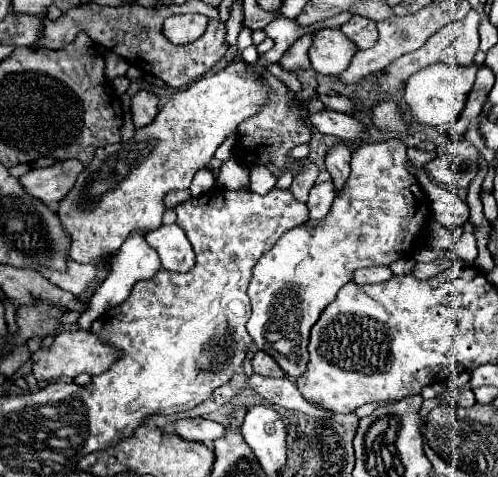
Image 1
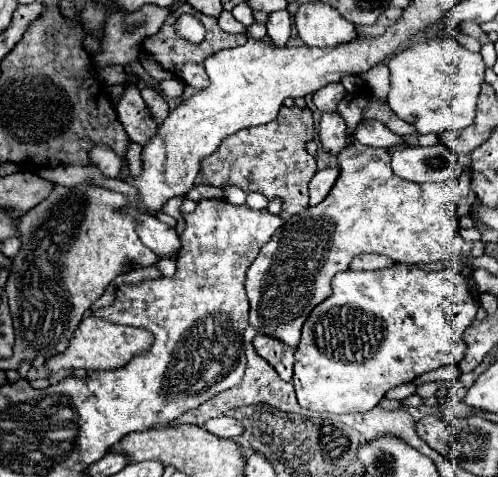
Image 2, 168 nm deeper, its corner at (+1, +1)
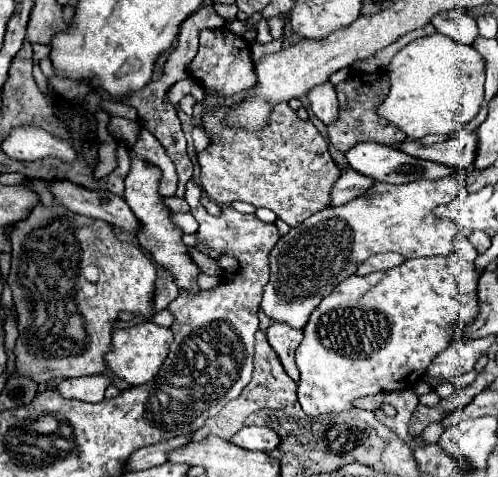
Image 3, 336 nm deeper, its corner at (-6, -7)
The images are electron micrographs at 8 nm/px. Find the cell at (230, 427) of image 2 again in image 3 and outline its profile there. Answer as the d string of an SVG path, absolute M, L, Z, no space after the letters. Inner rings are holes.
M245 426L231 438L231 442L245 450L269 452L269 450L277 448L279 436L271 428L265 428L265 426L263 428L261 426Z

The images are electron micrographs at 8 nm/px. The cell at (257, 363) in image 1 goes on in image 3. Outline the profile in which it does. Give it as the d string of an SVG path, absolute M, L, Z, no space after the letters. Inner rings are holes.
M273 322L267 328L265 334L267 334L267 340L269 340L271 348L277 352L277 356L279 356L285 372L289 374L289 378L293 378L295 382L299 382L299 370L295 366L295 350L297 350L297 346L303 340L301 330L293 330L287 324Z

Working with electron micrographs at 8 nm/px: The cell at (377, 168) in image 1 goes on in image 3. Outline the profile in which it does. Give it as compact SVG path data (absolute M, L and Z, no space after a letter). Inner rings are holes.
M453 176L439 178L435 182L409 182L401 186L373 182L371 192L365 192L363 196L357 196L355 200L349 200L347 204L341 204L337 208L327 206L319 210L297 228L291 228L273 246L269 254L271 276L267 286L263 288L261 310L273 322L279 320L283 324L291 324L291 328L303 330L311 312L317 308L317 304L321 304L321 300L329 296L333 288L337 288L345 278L353 276L359 264L365 262L369 256L375 256L381 252L397 252L403 258L431 258L431 256L451 254L453 238L455 234L459 234L459 226L451 224L451 220L439 220L431 216L431 212L437 206L451 202L455 194L457 194L457 182Z

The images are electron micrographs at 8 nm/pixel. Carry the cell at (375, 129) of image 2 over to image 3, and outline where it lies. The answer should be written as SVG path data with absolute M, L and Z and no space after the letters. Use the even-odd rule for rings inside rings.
M463 130L463 132L459 132L459 136L453 136L447 142L425 146L419 140L417 142L405 140L401 144L395 144L395 148L409 154L409 156L415 156L415 158L423 158L423 160L453 166L455 170L471 170L473 160L475 160L477 136L475 134L471 136L471 132Z

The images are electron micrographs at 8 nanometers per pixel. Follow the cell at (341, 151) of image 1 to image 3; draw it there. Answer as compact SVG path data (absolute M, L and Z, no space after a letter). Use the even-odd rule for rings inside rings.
M329 82L313 88L307 94L307 98L311 102L311 108L313 108L315 116L325 126L331 126L331 124L335 124L335 120L339 120L339 100L335 96L335 88Z

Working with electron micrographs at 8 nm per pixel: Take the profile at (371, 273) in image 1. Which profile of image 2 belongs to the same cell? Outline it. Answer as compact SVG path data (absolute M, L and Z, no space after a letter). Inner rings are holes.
M360 254L350 262L350 268L352 270L382 270L382 268L390 268L392 264L394 260L384 254Z

